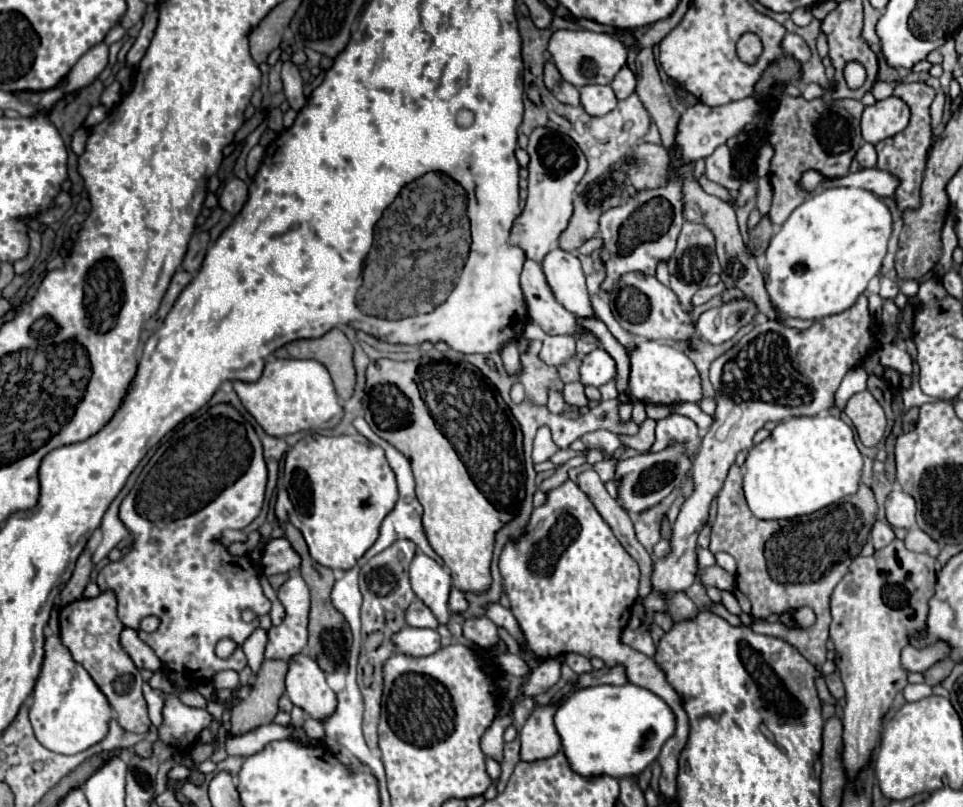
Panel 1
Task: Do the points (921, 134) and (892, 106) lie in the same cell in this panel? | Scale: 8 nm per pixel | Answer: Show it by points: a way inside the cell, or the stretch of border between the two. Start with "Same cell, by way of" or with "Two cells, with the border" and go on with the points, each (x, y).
Two cells, with the border (875, 146), (879, 141), (897, 135), (910, 123), (910, 109), (907, 103), (893, 94)

